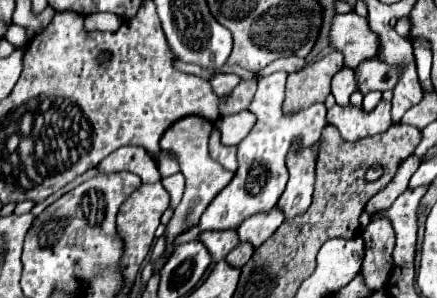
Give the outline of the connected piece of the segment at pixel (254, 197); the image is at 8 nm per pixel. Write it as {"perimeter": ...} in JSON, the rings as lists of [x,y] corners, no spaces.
{"perimeter":[[[276,71],[271,76],[259,80],[257,94],[249,106],[249,110],[255,112],[257,116],[257,124],[249,132],[249,136],[239,144],[239,152],[237,152],[239,168],[235,172],[235,178],[215,196],[215,200],[203,212],[199,220],[201,232],[239,228],[239,224],[245,218],[259,212],[269,212],[277,204],[287,184],[287,154],[291,146],[299,142],[303,148],[307,148],[309,144],[315,144],[319,140],[321,130],[325,126],[327,108],[325,104],[313,104],[311,108],[285,116],[282,102],[287,76],[284,71]]]}

